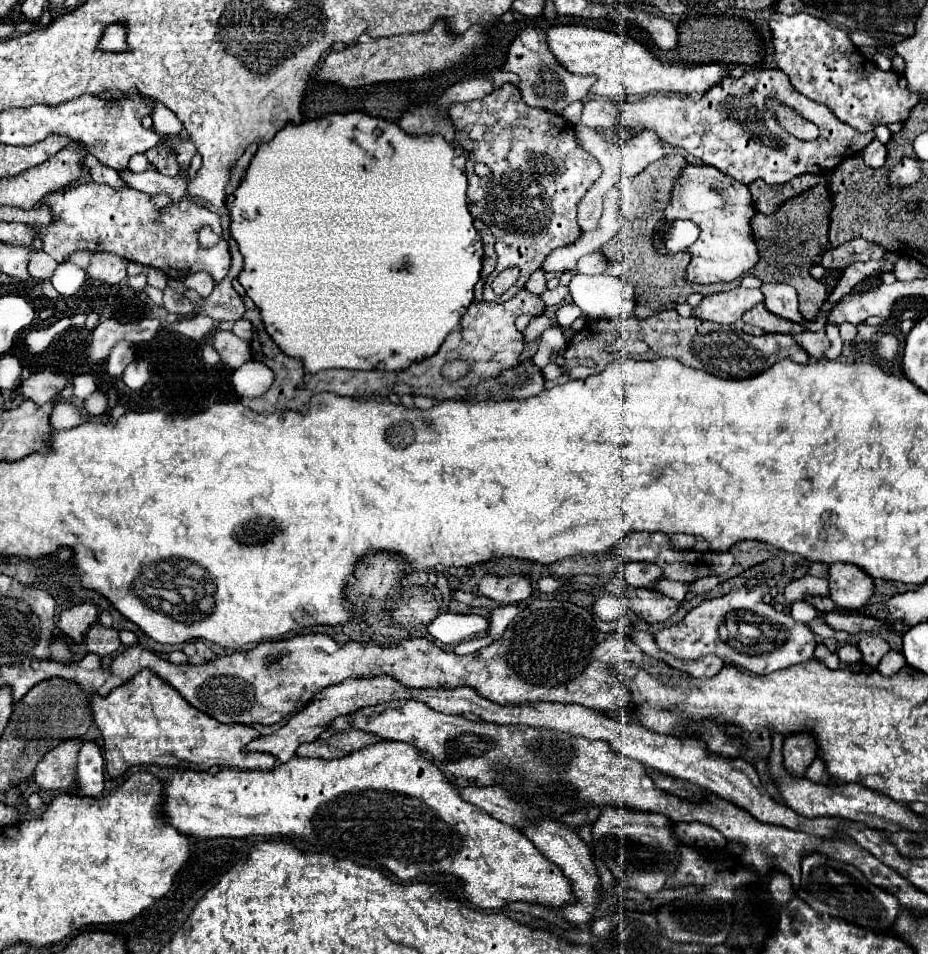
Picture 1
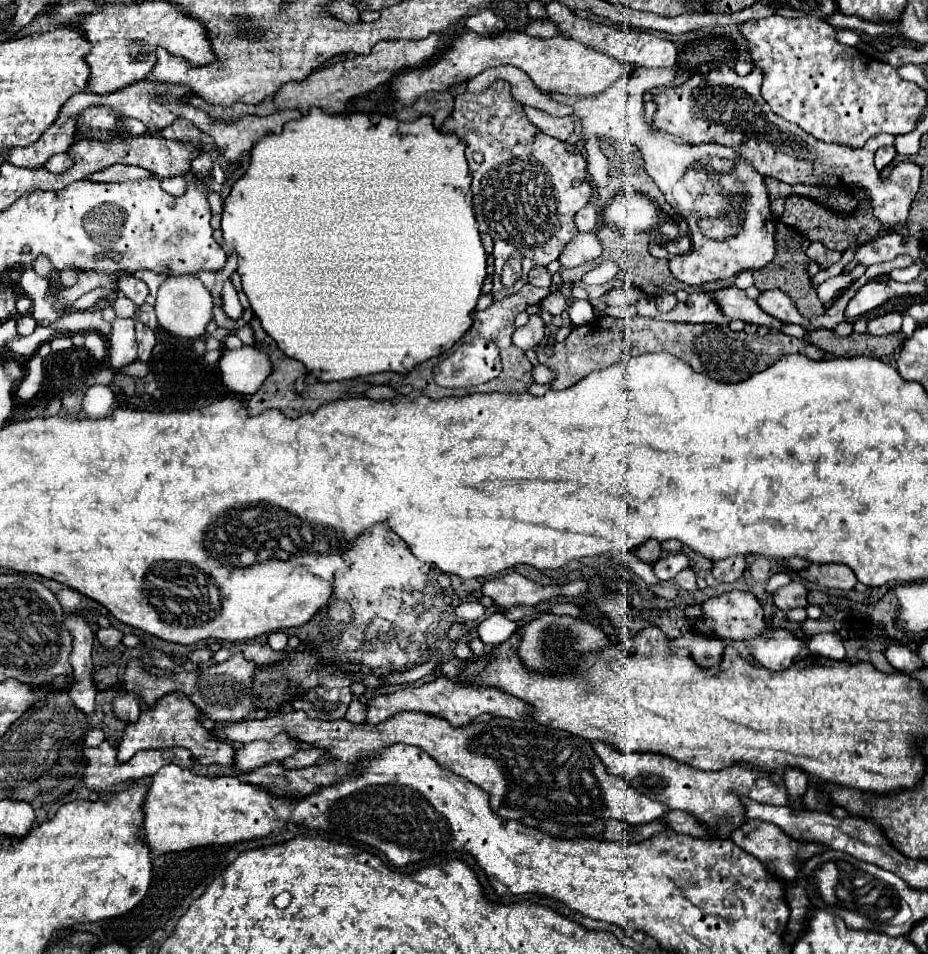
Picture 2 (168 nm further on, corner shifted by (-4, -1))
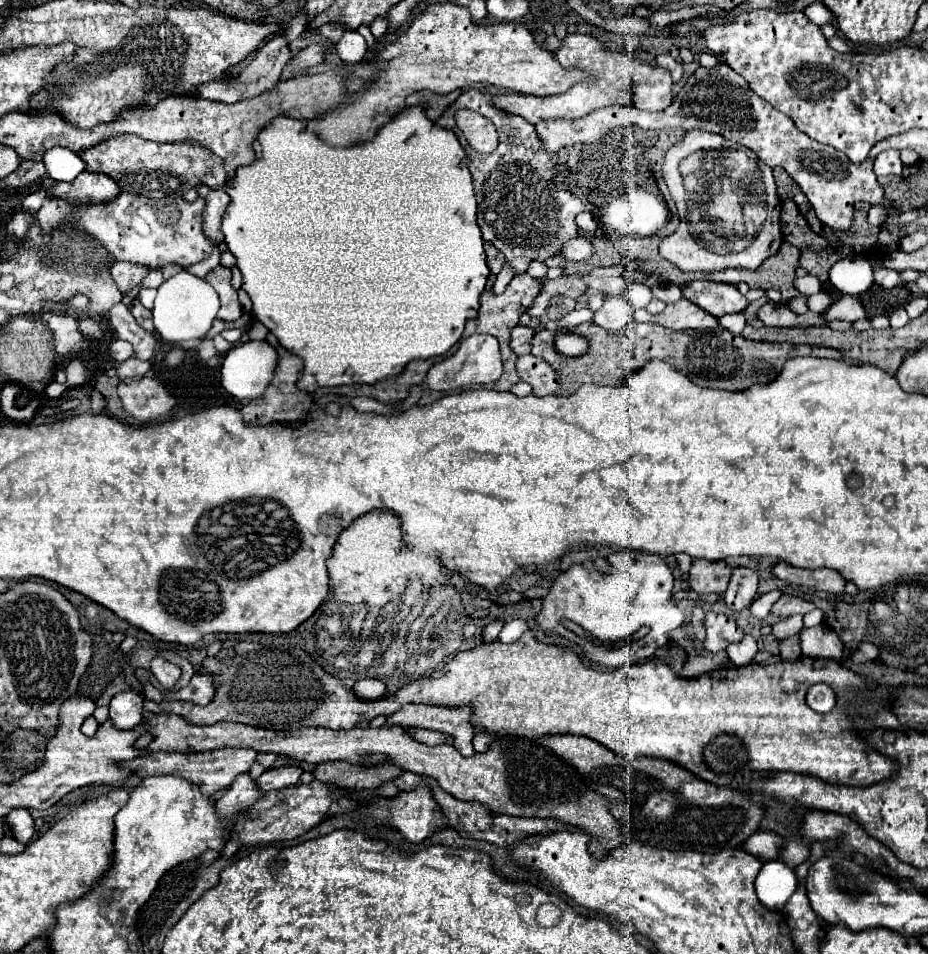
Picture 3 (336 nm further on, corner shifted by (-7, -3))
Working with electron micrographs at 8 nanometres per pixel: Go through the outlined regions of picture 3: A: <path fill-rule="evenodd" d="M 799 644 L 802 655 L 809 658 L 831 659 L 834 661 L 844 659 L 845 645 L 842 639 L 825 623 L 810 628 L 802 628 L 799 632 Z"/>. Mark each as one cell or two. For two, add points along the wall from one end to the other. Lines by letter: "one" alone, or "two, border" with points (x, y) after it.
A: one

